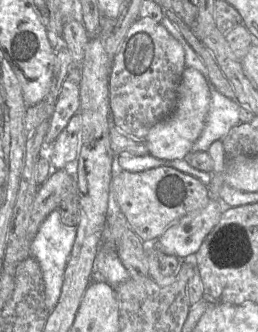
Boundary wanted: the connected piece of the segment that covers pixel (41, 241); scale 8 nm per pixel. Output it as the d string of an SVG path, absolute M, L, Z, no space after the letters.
M55 209L42 222L29 246L29 257L38 262L42 272L44 302L49 310L54 309L60 298L66 264L76 237L76 228L65 228Z

